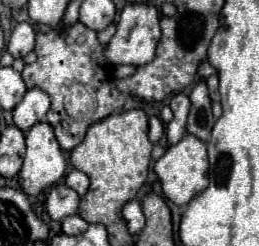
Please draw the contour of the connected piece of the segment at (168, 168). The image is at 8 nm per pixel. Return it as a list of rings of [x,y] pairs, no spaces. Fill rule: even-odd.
[[[185,134],[177,144],[169,146],[169,150],[155,164],[155,174],[159,176],[159,180],[163,184],[163,194],[177,206],[189,204],[189,200],[197,192],[207,188],[207,184],[209,184],[207,170],[209,170],[209,160],[207,160],[205,142],[197,140],[197,136],[189,136],[189,134]]]

